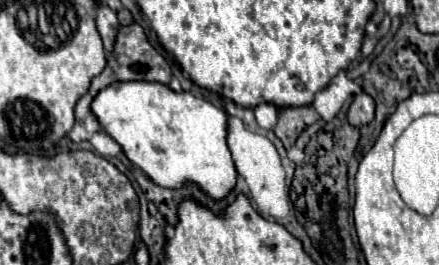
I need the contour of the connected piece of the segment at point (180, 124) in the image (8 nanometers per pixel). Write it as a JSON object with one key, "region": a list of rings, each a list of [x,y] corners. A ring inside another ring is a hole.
{"region":[[[135,80],[135,82],[113,82],[107,88],[99,90],[91,102],[91,112],[97,116],[101,128],[123,148],[125,156],[139,166],[155,184],[163,188],[179,188],[183,182],[199,184],[211,198],[225,198],[235,186],[235,164],[227,148],[227,112],[197,98],[191,92],[173,92],[169,86],[159,82]]]}

